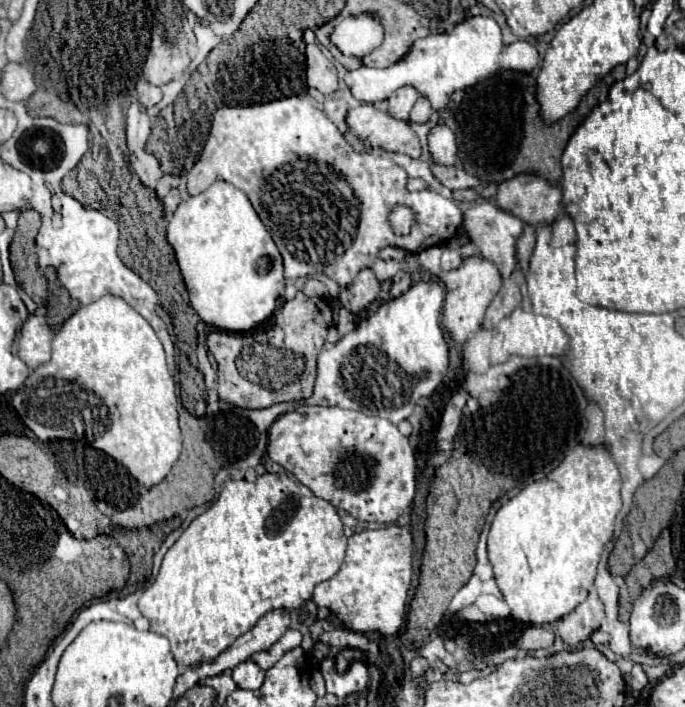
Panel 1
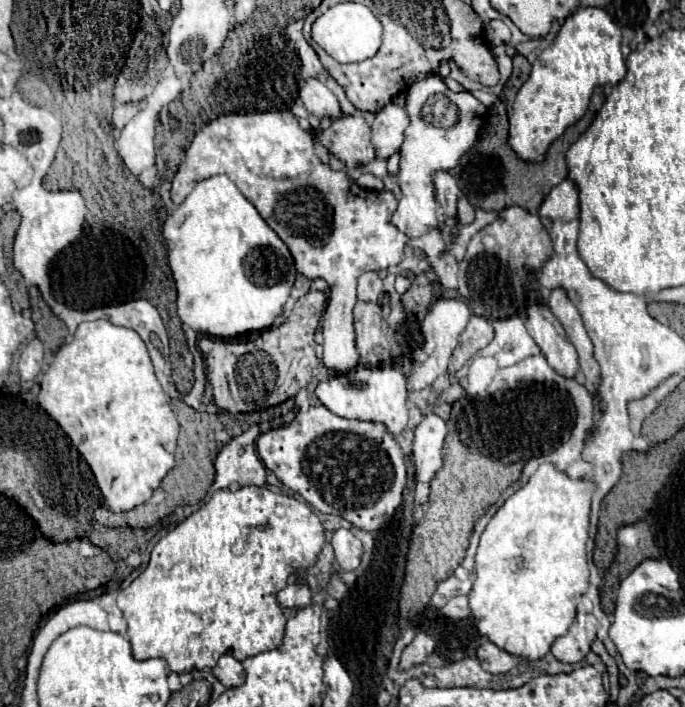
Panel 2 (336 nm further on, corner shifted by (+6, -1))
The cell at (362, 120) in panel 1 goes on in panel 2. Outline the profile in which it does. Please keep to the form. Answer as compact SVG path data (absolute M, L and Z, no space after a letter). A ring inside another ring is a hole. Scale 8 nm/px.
M342 116L332 122L332 126L324 132L320 132L320 142L336 156L340 158L348 168L358 168L376 158L376 150L370 142L370 126L362 116Z

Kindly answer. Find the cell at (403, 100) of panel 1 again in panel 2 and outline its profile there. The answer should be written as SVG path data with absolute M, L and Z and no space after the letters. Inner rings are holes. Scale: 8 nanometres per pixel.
M394 102L376 112L376 120L372 124L372 144L380 158L390 158L400 150L408 124L410 120L406 110Z

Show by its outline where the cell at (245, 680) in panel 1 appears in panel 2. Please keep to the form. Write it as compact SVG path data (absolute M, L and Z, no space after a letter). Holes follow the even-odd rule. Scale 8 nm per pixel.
M228 654L218 660L218 664L216 664L216 668L212 670L212 674L214 674L226 688L240 686L240 684L244 684L244 678L246 678L242 664L240 664L236 658L228 656Z

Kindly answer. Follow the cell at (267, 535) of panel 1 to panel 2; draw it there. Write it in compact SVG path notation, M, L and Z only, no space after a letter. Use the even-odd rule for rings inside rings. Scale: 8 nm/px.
M242 486L240 490L216 490L210 498L208 504L204 504L200 510L190 514L182 524L178 524L172 532L168 532L152 550L150 562L146 570L118 594L118 608L122 610L126 622L128 622L128 638L132 644L132 652L136 660L148 660L148 658L164 658L170 666L170 670L182 674L190 670L202 670L202 668L214 668L218 658L222 654L230 654L236 660L244 660L248 656L256 656L266 650L274 650L282 644L284 638L284 628L286 628L286 618L282 614L282 608L276 602L276 594L286 586L286 578L294 570L306 570L318 562L318 556L322 552L322 546L326 544L324 528L320 518L310 510L308 504L296 500L294 496L282 496L278 492L272 492L270 488L262 486Z

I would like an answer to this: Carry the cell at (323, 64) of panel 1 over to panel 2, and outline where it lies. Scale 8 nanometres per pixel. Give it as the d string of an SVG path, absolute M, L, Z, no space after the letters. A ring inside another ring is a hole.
M306 78L300 86L300 100L304 102L306 110L318 118L340 116L340 106L336 96L316 78Z

